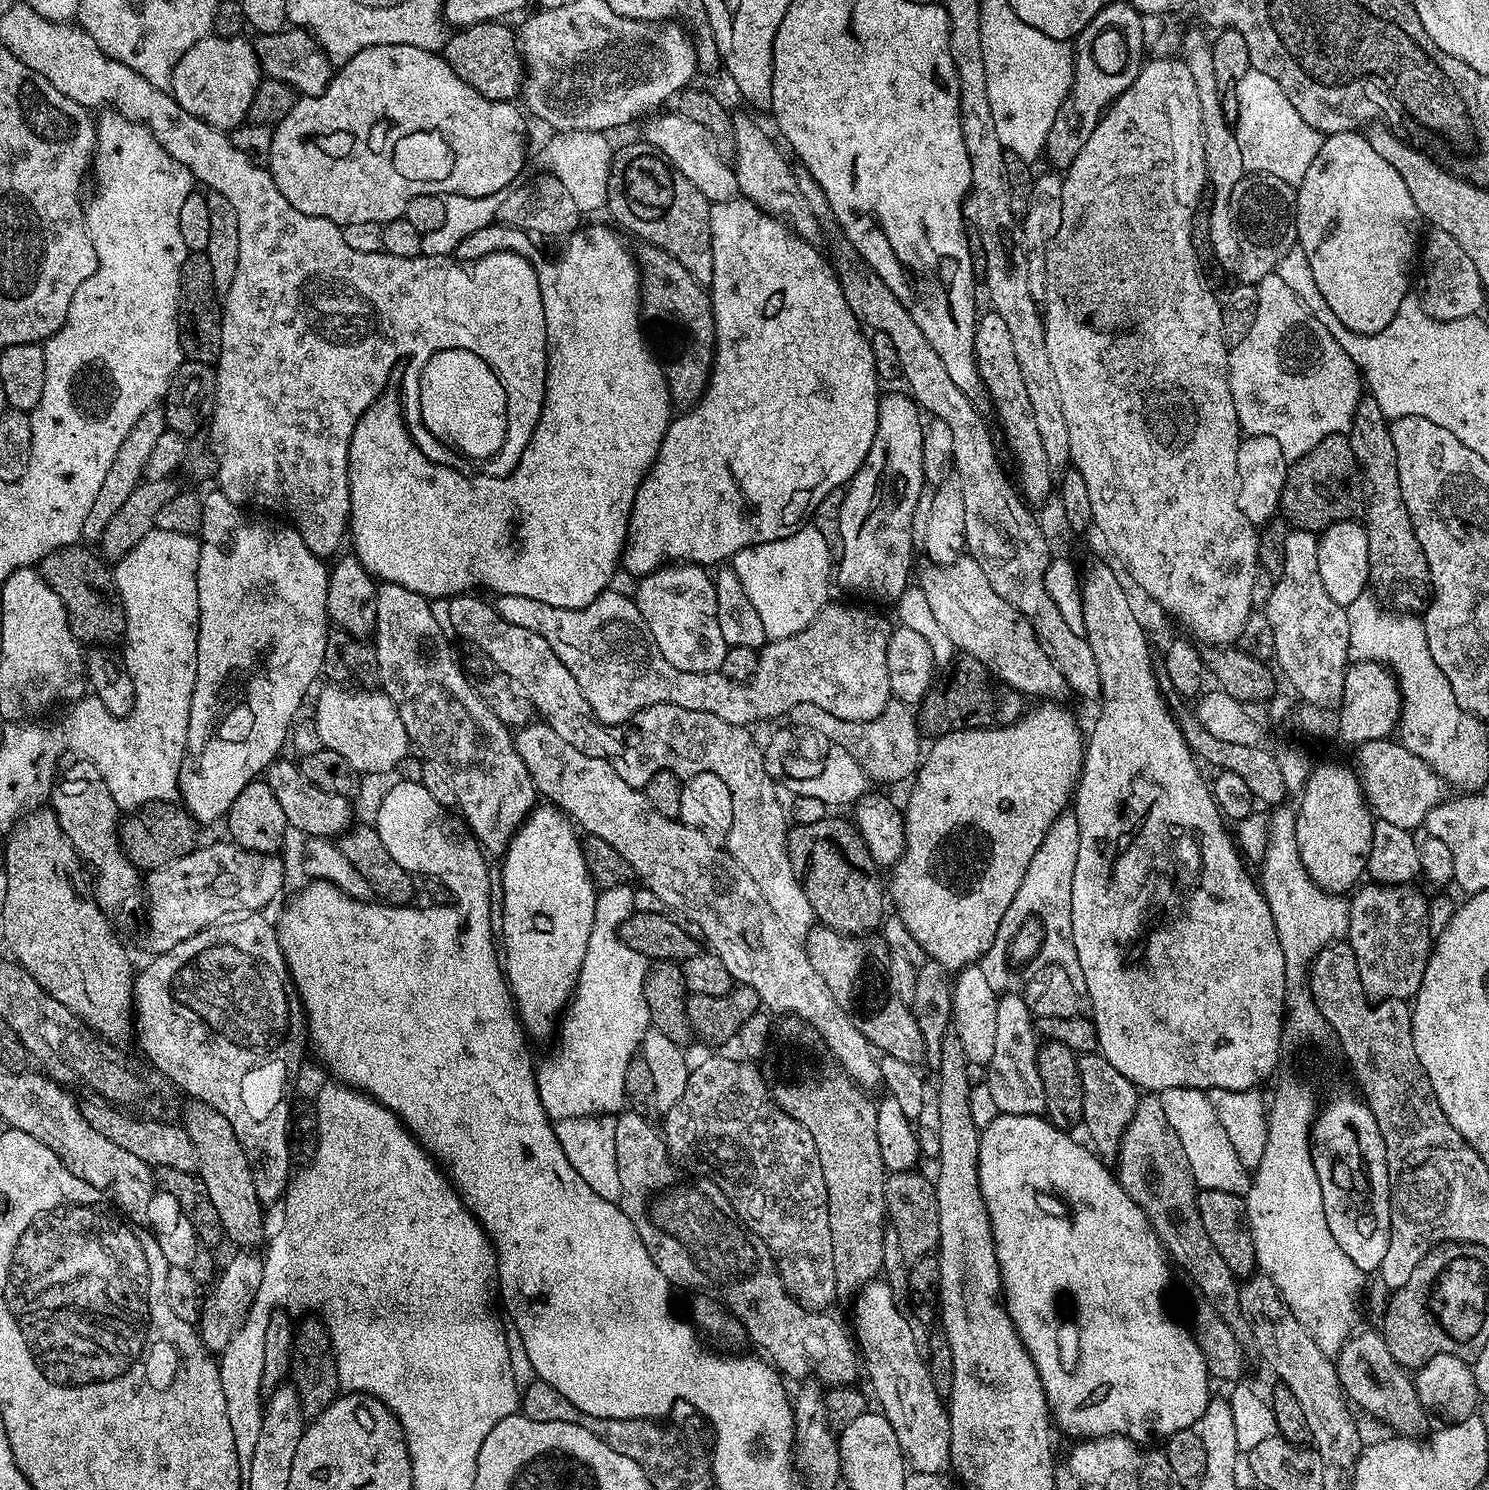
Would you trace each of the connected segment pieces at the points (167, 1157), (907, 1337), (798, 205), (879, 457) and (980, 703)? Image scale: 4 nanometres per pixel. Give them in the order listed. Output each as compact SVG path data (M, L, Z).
M104 1102L92 1103L96 1104L85 1103L82 1108L86 1122L90 1122L90 1126L98 1130L98 1134L110 1138L110 1142L122 1146L122 1150L130 1150L130 1154L138 1154L142 1162L156 1168L174 1166L174 1170L197 1171L194 1142L190 1142L190 1134L186 1134L186 1130L179 1123L165 1122L160 1118L137 1118L127 1111Z
M877 1278L873 1280L872 1283L866 1285L866 1287L861 1288L854 1297L854 1303L856 1303L852 1308L853 1314L856 1315L856 1332L854 1328L854 1340L858 1345L858 1352L862 1357L863 1367L864 1364L868 1367L868 1380L872 1383L873 1390L876 1391L876 1400L880 1403L877 1404L879 1411L883 1412L884 1417L890 1422L890 1426L894 1426L894 1434L898 1438L898 1446L902 1446L902 1454L904 1455L907 1467L913 1472L921 1472L922 1474L947 1473L952 1466L952 1459L950 1458L950 1418L948 1417L948 1409L945 1401L938 1394L938 1390L934 1390L934 1382L928 1373L928 1361L924 1353L921 1352L918 1343L917 1329L915 1327L912 1329L911 1322L907 1320L909 1317L895 1308L894 1294L891 1293L890 1286L885 1283L883 1279Z
M744 112L731 113L730 127L736 147L734 167L736 181L740 187L739 195L754 202L766 215L787 224L807 244L819 245L825 229L814 218L806 198L802 198L802 190L798 190L798 182L794 178L792 168L784 161L783 154L776 149L775 142L758 125L752 124L751 118Z
M903 391L892 392L881 395L880 405L878 406L878 430L874 434L874 442L870 446L870 454L862 462L862 466L854 474L854 478L849 480L846 485L844 501L842 502L842 556L838 560L838 580L844 588L849 588L852 592L861 592L864 596L873 596L876 600L889 600L895 602L899 600L900 595L910 587L908 575L912 572L912 519L916 516L916 507L920 504L920 495L926 491L924 475L922 474L922 442L924 441L925 425L920 424L921 409L918 407L911 395Z
M957 651L915 709L914 715L921 733L925 737L935 738L967 728L989 727L994 720L994 696L992 700L988 678L989 669L974 658L974 654Z

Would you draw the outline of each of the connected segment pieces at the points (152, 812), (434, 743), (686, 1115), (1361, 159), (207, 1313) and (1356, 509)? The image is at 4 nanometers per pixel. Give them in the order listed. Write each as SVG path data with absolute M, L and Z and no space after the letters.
M158 800L125 815L118 835L120 846L128 856L128 862L141 870L151 870L166 866L195 850L198 847L196 828L198 829L197 821L192 819L187 808L176 802Z
M381 583L377 587L374 633L376 675L382 681L382 691L396 703L398 714L408 731L409 741L415 747L417 744L425 757L450 766L458 812L468 825L469 832L489 857L500 858L512 837L520 831L520 825L529 812L537 807L538 793L526 770L526 762L522 762L518 754L510 728L494 716L494 711L481 698L477 685L472 685L460 673L460 664L452 649L453 641L437 625L429 601L427 596L406 590L406 586Z
M708 1056L697 1068L695 1065L688 1073L686 1090L682 1090L682 1098L678 1098L678 1102L674 1102L674 1106L670 1106L663 1113L662 1134L672 1146L673 1155L679 1159L689 1160L689 1163L697 1163L705 1171L710 1171L712 1176L716 1177L715 1182L728 1192L736 1208L739 1208L744 1216L748 1216L748 1223L751 1224L753 1233L758 1234L762 1242L766 1242L766 1246L772 1251L772 1256L776 1259L776 1269L780 1271L780 1276L784 1279L784 1285L788 1287L790 1295L799 1304L805 1304L807 1308L827 1309L829 1307L827 1304L837 1299L836 1279L834 1278L834 1246L830 1242L830 1214L828 1213L826 1182L822 1178L822 1166L816 1153L814 1138L810 1138L810 1130L806 1130L802 1122L790 1118L790 1114L786 1114L776 1105L775 1100L772 1099L769 1081L767 1079L764 1081L763 1074L756 1069L757 1065L747 1059L739 1059L731 1060L728 1056Z
M1360 130L1331 133L1318 150L1318 158L1310 162L1310 170L1306 170L1306 178L1302 178L1302 182L1296 188L1296 239L1298 246L1304 251L1303 263L1310 265L1320 293L1326 295L1332 308L1340 314L1340 318L1358 330L1377 330L1380 333L1393 321L1394 315L1410 290L1408 288L1410 274L1412 272L1413 275L1418 245L1422 240L1420 224L1422 225L1420 211L1418 206L1414 206L1414 198L1410 198L1410 190L1406 190L1406 182L1402 182L1402 174L1398 174L1398 170L1394 170L1390 162L1384 161L1378 155L1367 135Z
M240 1250L237 1256L224 1268L224 1273L216 1280L212 1293L205 1295L200 1310L198 1331L200 1341L208 1347L209 1352L219 1354L230 1346L230 1338L238 1334L238 1330L246 1322L250 1314L250 1306L262 1286L263 1259L252 1250Z
M1347 435L1322 438L1314 450L1291 461L1280 495L1279 511L1297 529L1317 534L1340 520L1356 520L1361 515L1362 480Z

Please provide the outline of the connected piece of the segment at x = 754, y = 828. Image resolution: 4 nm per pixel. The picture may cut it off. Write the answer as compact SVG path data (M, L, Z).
M461 594L451 597L450 617L454 625L456 636L465 636L476 648L481 648L494 663L501 673L509 677L512 683L529 701L531 707L538 713L539 719L558 734L565 742L570 742L574 750L582 750L582 754L590 754L594 758L602 758L618 770L622 782L630 782L632 788L641 790L650 782L654 774L662 770L670 770L675 776L687 778L694 774L709 772L718 774L722 782L726 782L730 790L730 802L734 802L734 822L728 835L726 850L754 878L758 890L762 890L762 898L766 898L766 906L774 910L778 922L795 940L803 941L808 931L814 926L814 917L810 898L806 898L804 886L799 876L792 869L790 854L788 853L788 829L790 827L789 817L786 815L786 808L780 805L781 793L775 780L770 778L764 761L764 749L751 736L749 729L743 724L731 724L722 718L714 718L714 714L702 714L702 710L686 710L686 706L674 706L673 704L655 704L644 708L638 714L634 714L624 724L604 724L592 713L590 702L578 690L571 681L572 672L562 666L562 658L550 650L550 642L542 638L542 634L534 634L534 630L526 630L526 626L510 626L497 614L495 607L483 600L480 594Z

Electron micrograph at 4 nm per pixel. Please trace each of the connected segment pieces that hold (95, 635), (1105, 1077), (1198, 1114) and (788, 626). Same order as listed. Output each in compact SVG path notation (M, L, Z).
M73 546L52 552L40 561L38 571L52 587L54 594L62 598L68 611L68 625L72 627L72 633L81 645L104 646L100 644L108 644L111 640L119 641L123 637L124 608L120 605L120 595L116 593L113 569L95 551L92 553L90 549L80 547Z
M1084 1054L1077 1059L1076 1065L1082 1078L1082 1106L1084 1118L1082 1128L1088 1131L1091 1147L1101 1158L1115 1157L1120 1151L1120 1140L1128 1124L1134 1118L1138 1099L1138 1089L1131 1084L1106 1058L1099 1054Z
M1175 1088L1159 1093L1158 1097L1167 1121L1182 1142L1182 1150L1186 1150L1186 1162L1190 1162L1197 1189L1226 1190L1226 1194L1247 1197L1252 1177L1238 1162L1237 1152L1219 1121L1215 1107L1210 1104L1207 1091L1203 1088Z
M801 526L797 532L786 538L738 550L738 554L732 556L730 566L734 574L738 574L742 590L746 590L754 610L758 610L758 615L762 618L762 630L766 630L769 641L790 638L806 630L806 626L810 626L810 622L814 622L814 618L822 611L824 605L829 603L828 579L831 576L833 579L834 576L834 558L826 546L826 538L822 538L822 534L815 526Z

